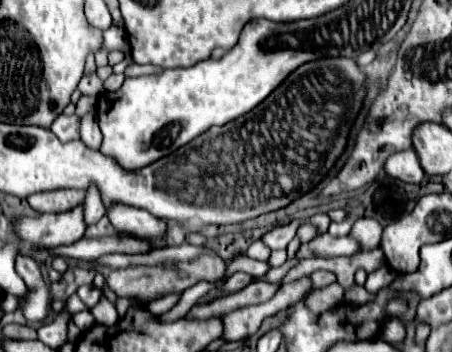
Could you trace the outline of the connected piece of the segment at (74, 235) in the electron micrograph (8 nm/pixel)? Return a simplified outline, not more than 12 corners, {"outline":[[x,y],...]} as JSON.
{"outline":[[84,205],[18,219],[16,233],[40,247],[84,237]]}

